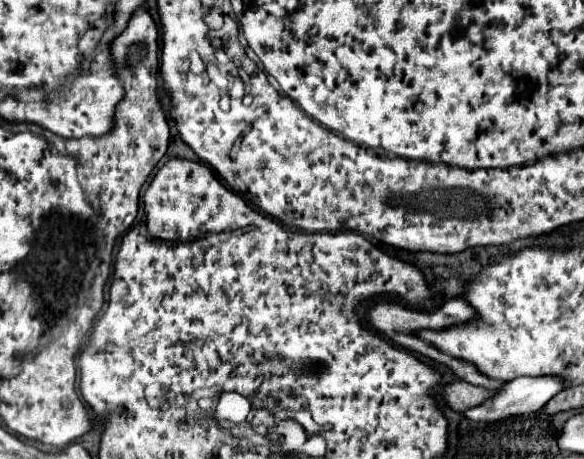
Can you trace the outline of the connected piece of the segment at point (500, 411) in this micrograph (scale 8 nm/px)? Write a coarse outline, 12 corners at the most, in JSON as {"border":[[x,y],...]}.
{"border":[[558,375],[516,377],[490,401],[466,411],[498,421],[540,411],[566,389]]}

